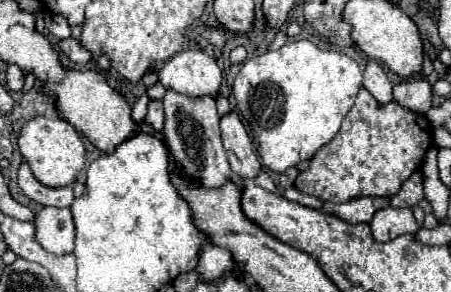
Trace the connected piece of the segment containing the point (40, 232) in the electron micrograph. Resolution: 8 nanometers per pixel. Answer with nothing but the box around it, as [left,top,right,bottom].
[34,206,74,254]

